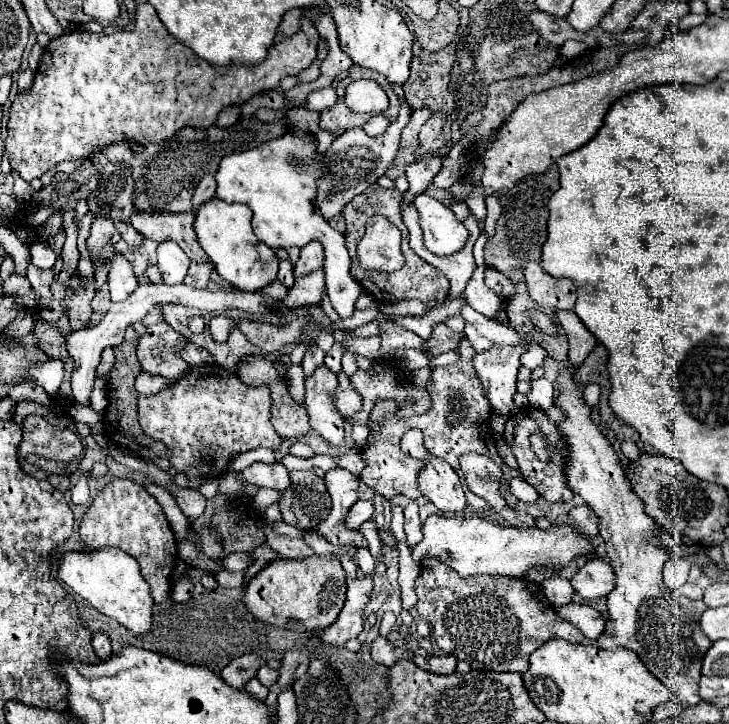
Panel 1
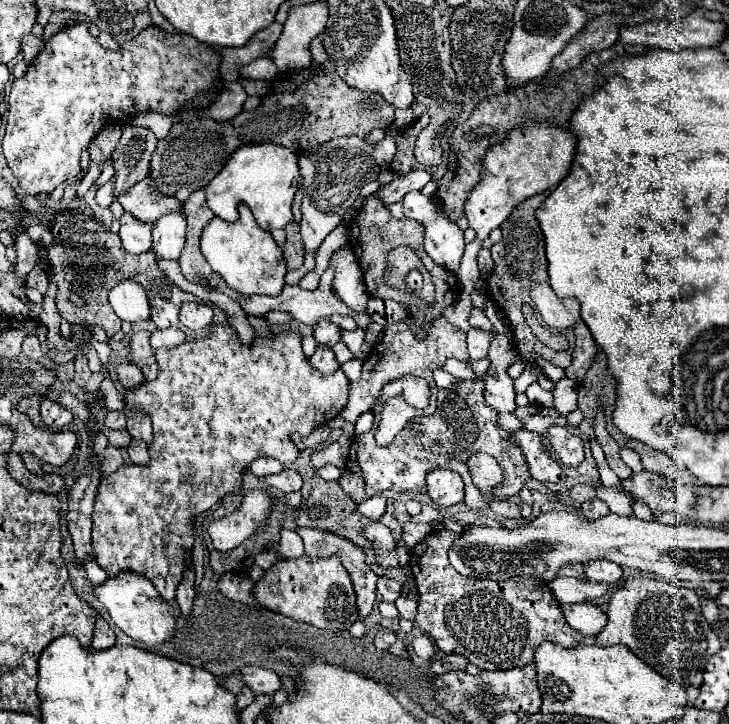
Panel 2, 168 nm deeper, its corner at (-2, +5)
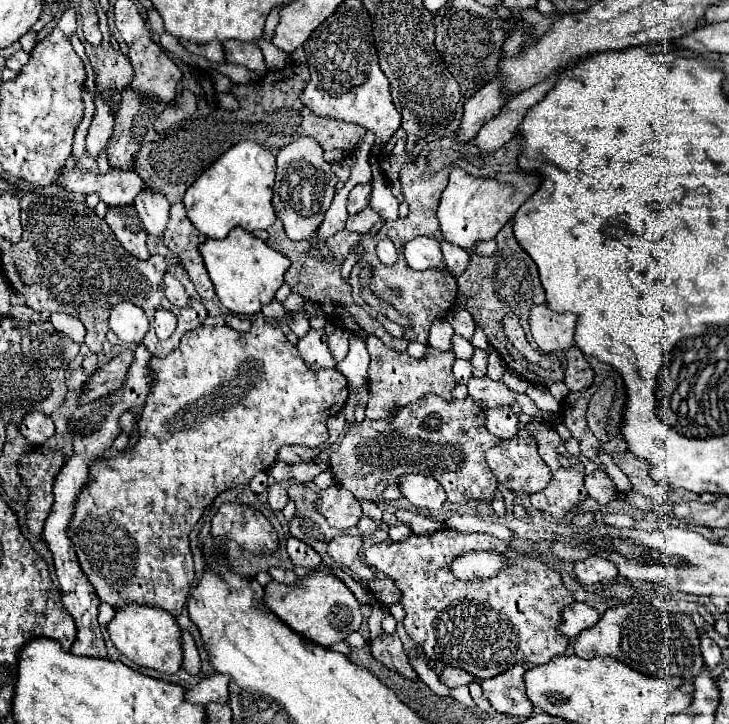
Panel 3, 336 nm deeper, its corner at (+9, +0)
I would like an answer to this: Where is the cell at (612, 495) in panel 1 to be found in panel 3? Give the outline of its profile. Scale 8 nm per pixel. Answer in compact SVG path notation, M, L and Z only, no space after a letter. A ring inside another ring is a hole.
M641 601L619 603L605 611L595 627L581 631L575 641L575 655L581 659L607 655L643 675L663 679L675 687L691 683L703 667L701 643L691 617L687 613L665 613Z

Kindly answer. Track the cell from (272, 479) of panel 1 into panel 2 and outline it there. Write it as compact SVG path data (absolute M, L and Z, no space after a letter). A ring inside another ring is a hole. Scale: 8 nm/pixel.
M282 470L280 474L274 476L266 476L264 478L272 488L288 494L288 492L298 492L302 488L302 478L296 470Z

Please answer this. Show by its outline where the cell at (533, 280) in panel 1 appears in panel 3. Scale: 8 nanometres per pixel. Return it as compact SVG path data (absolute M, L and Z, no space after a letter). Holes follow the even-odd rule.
M533 305L531 307L531 335L533 341L541 351L567 351L575 345L573 329L575 329L577 315L573 313L557 313L551 311L547 305Z

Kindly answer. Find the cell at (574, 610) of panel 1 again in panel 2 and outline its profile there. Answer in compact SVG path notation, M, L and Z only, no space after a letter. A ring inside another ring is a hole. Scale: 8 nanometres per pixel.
M590 602L564 604L562 612L566 616L566 622L584 636L596 636L606 626L606 614Z

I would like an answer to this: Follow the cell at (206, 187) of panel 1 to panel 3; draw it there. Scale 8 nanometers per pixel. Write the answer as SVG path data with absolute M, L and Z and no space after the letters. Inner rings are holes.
M183 203L171 205L171 219L167 223L163 243L179 259L179 267L189 275L199 297L213 299L215 287L205 271L201 255L197 253L197 245L203 243L205 237L193 227L193 223L189 223L189 217L185 213L187 211Z

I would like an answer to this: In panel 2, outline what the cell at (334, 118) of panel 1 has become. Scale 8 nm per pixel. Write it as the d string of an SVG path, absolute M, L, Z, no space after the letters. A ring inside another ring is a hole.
M324 62L320 68L310 66L304 70L280 72L270 84L270 92L260 100L260 106L250 112L240 112L226 122L198 118L184 124L172 124L168 136L158 142L158 148L152 154L152 184L162 194L184 202L194 190L204 188L222 170L228 156L240 146L274 142L284 144L296 154L304 154L332 138L364 138L370 130L386 130L394 122L394 110L390 104L378 100L370 108L362 108L364 102L370 102L370 98L360 90L346 86L346 82L336 76L332 62Z

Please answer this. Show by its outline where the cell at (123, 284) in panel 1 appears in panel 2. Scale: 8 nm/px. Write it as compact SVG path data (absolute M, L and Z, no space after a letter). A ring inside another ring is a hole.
M132 280L120 282L110 292L110 304L116 316L130 324L138 324L150 318L150 304L148 304L146 292L140 290L140 286Z

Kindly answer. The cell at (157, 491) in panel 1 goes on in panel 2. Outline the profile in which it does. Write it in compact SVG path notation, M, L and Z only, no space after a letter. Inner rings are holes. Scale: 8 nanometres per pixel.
M188 570L188 574L184 576L184 580L182 580L182 584L178 586L178 592L176 592L176 602L182 610L182 614L190 616L192 600L194 600L194 574L192 574L192 570Z

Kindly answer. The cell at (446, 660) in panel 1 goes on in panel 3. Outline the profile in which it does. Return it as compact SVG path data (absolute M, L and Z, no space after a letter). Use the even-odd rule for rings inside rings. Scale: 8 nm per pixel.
M443 667L441 675L439 675L441 683L445 683L447 687L459 687L459 685L469 685L473 679L473 675L469 675L467 671L459 669L459 667Z

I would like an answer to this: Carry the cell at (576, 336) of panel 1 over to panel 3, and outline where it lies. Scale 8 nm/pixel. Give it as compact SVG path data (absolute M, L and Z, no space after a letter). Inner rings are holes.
M571 347L567 353L567 369L565 369L565 385L571 391L581 391L583 387L589 387L589 383L593 381L593 371L585 359L585 355L577 349Z

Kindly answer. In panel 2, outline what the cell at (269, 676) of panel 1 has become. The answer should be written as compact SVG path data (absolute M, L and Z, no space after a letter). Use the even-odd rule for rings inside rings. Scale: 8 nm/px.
M244 666L244 670L238 670L240 680L254 692L254 694L274 694L280 690L282 682L274 670L266 668L252 668Z

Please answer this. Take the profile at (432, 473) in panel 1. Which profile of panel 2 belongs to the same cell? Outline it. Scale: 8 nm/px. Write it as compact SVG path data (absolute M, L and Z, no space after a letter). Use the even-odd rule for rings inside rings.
M436 468L428 472L426 488L428 488L428 496L438 506L452 506L462 502L464 498L464 486L462 486L460 474L444 470L444 468Z

